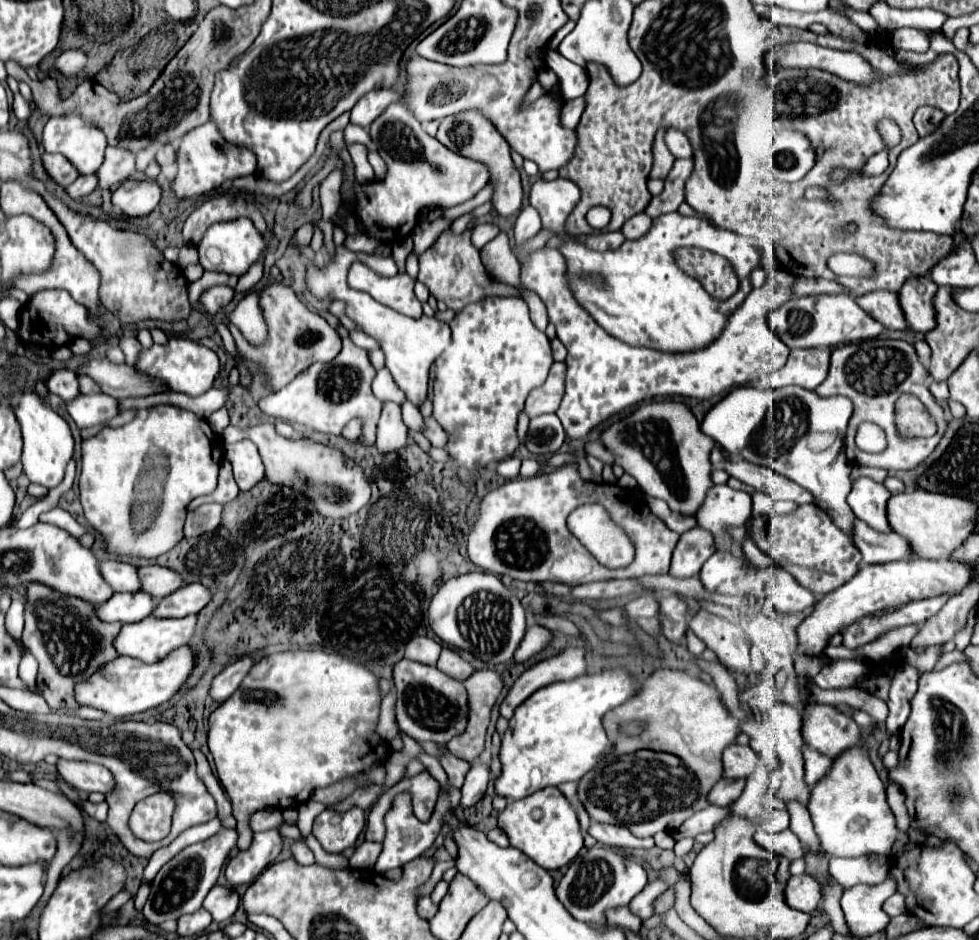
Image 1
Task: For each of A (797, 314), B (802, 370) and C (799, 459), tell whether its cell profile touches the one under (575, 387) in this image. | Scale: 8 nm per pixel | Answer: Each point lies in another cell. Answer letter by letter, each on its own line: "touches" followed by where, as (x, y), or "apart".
A: touches (774, 330)
B: touches (785, 362)
C: touches (732, 389)

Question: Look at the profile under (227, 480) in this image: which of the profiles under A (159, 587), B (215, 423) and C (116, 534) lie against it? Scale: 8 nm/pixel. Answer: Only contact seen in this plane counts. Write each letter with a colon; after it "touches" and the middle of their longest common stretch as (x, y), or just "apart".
A: apart
B: apart
C: touches (209, 492)

